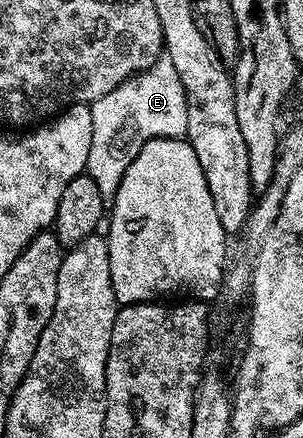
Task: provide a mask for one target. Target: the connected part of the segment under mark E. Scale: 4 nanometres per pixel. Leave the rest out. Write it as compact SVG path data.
M158 57L150 69L129 77L115 91L107 91L91 105L91 151L86 170L99 186L99 195L111 203L119 191L119 183L131 167L135 155L154 137L185 137L187 131L187 95L171 59Z

